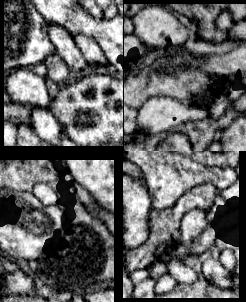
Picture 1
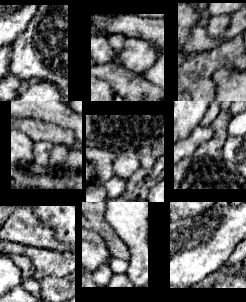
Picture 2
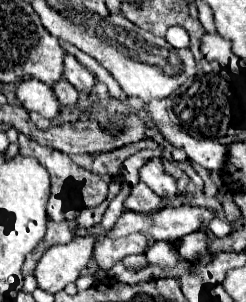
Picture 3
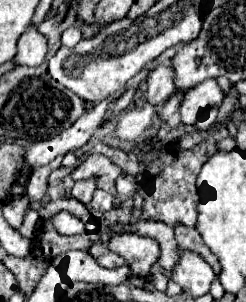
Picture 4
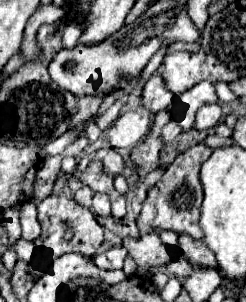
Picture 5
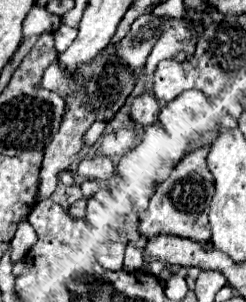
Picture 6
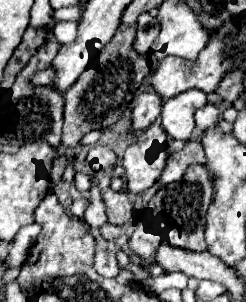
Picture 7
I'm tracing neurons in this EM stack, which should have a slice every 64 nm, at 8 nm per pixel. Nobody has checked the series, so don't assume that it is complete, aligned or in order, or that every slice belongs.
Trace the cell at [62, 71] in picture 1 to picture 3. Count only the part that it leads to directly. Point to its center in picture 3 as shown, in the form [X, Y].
[66, 96]

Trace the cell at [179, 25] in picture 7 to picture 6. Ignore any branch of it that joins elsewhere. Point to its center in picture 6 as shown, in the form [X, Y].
[176, 43]

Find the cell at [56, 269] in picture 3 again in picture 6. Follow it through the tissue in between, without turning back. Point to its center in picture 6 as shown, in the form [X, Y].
[210, 282]

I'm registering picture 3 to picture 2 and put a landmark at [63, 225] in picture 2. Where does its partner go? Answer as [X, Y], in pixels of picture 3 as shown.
[92, 121]

